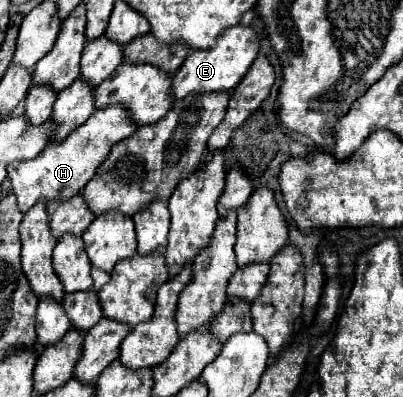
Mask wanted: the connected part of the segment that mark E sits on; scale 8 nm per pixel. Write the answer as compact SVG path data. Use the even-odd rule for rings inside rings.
M236 24L228 30L224 30L212 48L192 50L190 56L184 60L182 68L172 78L174 98L182 100L184 96L188 96L192 92L220 92L220 90L236 88L238 82L248 72L248 68L252 66L254 58L258 56L258 50L260 50L260 38L252 26Z

